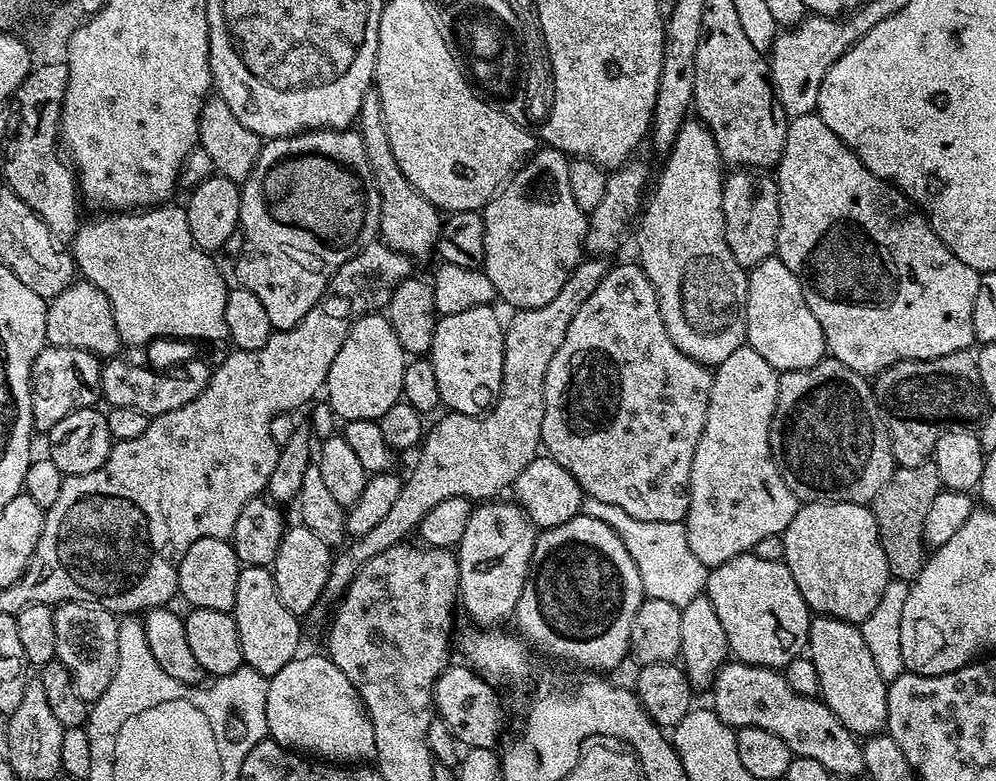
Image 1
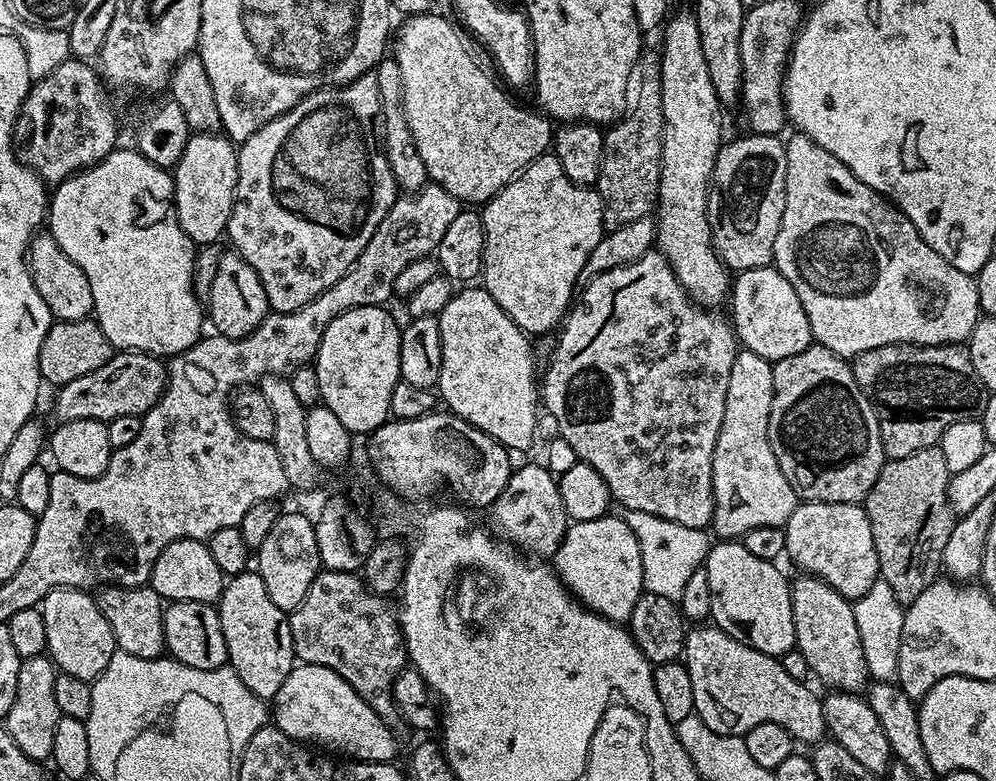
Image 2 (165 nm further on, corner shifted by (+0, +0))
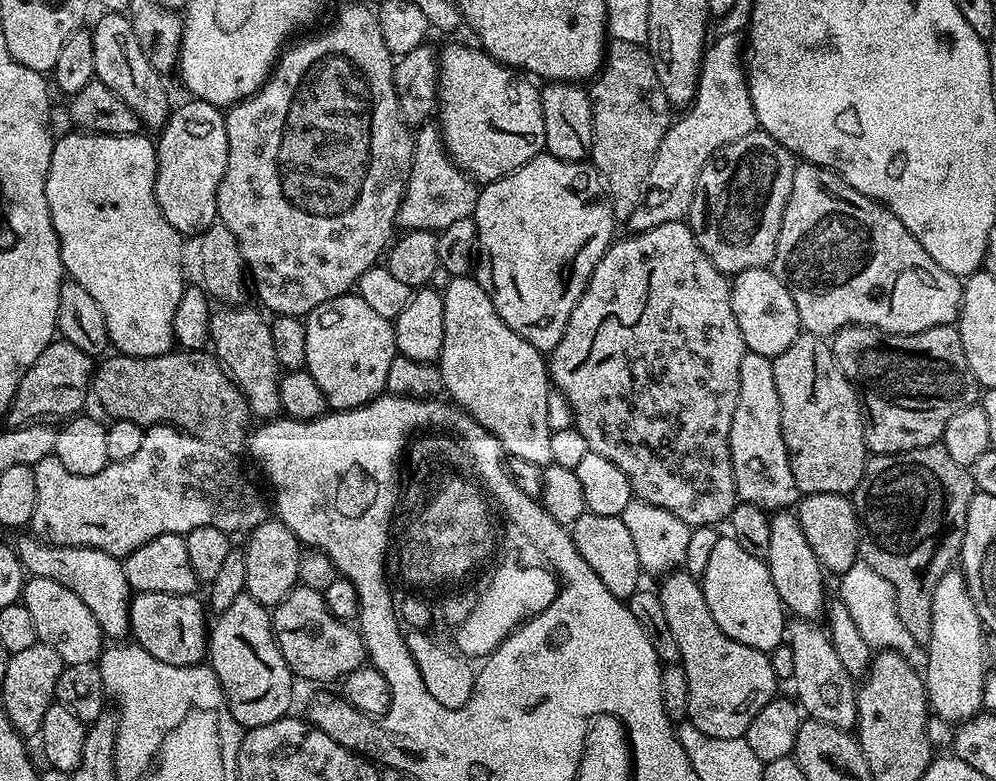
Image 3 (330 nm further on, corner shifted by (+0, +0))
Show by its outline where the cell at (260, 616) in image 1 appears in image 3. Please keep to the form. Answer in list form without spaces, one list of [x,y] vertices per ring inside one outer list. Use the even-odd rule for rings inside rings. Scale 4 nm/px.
[[[247,594],[234,598],[226,610],[215,617],[208,637],[208,655],[210,666],[224,688],[224,697],[228,703],[230,714],[234,714],[234,722],[240,724],[241,729],[266,726],[270,722],[280,720],[289,715],[292,704],[292,684],[294,677],[286,666],[286,658],[282,658],[282,650],[272,632],[272,613],[263,608],[252,596]]]

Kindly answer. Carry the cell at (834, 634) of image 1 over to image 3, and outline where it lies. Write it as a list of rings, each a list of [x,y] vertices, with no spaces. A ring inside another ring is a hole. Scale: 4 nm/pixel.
[[[776,510],[771,513],[771,518],[770,554],[766,563],[770,578],[774,578],[774,590],[778,590],[778,598],[795,619],[819,621],[826,612],[825,569],[820,567],[814,550],[810,550],[810,542],[806,542],[806,534],[802,534],[800,518],[795,511]]]

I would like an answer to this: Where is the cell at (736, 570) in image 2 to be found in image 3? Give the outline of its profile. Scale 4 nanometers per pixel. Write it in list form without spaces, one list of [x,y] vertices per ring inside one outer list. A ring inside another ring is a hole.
[[[721,534],[718,538],[706,562],[702,587],[714,622],[734,642],[769,654],[785,643],[786,609],[778,598],[778,590],[774,590],[774,578],[770,578],[767,563],[742,550],[731,534]]]

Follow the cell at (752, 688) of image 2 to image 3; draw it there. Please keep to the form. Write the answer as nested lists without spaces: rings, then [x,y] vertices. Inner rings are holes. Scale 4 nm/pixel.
[[[673,570],[659,581],[658,595],[662,602],[662,610],[666,613],[666,623],[674,633],[674,642],[678,642],[680,663],[686,670],[686,682],[690,682],[690,702],[687,719],[702,734],[710,734],[710,738],[738,738],[747,733],[750,722],[766,702],[776,699],[778,681],[774,674],[772,657],[762,650],[754,650],[750,646],[742,646],[742,642],[734,642],[714,622],[714,614],[710,614],[710,606],[706,606],[706,598],[701,581],[683,570]]]

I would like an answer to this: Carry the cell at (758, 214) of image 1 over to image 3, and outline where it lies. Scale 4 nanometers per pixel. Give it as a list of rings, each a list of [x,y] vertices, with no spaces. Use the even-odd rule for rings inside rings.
[[[763,130],[751,132],[746,134],[746,138],[738,138],[722,146],[709,158],[706,166],[702,166],[702,174],[696,183],[694,202],[686,220],[696,236],[698,246],[702,246],[702,250],[710,258],[710,262],[714,262],[719,272],[735,274],[742,270],[771,265],[796,166],[797,161],[792,153],[783,148],[769,132]]]

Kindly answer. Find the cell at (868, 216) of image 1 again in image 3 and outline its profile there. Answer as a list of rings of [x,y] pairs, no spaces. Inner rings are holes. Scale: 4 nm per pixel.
[[[797,163],[794,170],[794,182],[790,186],[790,198],[786,202],[786,210],[782,214],[778,246],[770,267],[772,273],[790,290],[790,294],[794,298],[794,306],[798,306],[801,329],[805,333],[821,338],[831,338],[835,332],[851,324],[869,324],[872,328],[881,328],[884,332],[893,332],[894,334],[918,334],[922,330],[930,330],[934,326],[956,324],[960,314],[961,277],[942,270],[942,266],[938,266],[938,262],[934,262],[934,258],[930,258],[930,254],[926,254],[926,250],[922,250],[918,238],[914,238],[914,234],[910,234],[910,230],[906,230],[906,226],[902,226],[902,222],[892,211],[877,200],[872,200],[866,194],[854,190],[854,186],[850,186],[837,172],[831,172],[830,169],[817,164]]]

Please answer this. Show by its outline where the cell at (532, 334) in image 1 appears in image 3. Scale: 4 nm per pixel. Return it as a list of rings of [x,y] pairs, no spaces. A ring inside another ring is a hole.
[[[739,35],[717,36],[705,47],[696,93],[691,104],[681,112],[684,113],[677,120],[675,117],[669,123],[668,132],[658,146],[656,161],[650,166],[647,191],[640,199],[639,206],[627,213],[629,233],[654,230],[654,226],[684,220],[694,202],[702,166],[706,166],[709,158],[722,146],[757,131],[756,115],[748,89],[746,60],[742,55]]]

